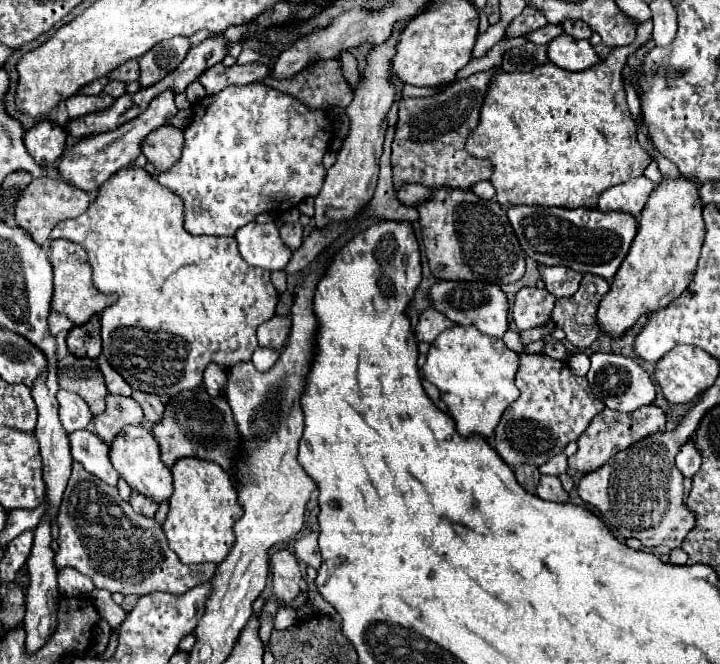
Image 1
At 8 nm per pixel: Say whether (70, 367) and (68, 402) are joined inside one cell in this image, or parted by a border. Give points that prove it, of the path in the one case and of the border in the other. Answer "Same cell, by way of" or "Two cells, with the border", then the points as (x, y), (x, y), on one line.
Two cells, with the border (60, 389), (70, 390), (75, 394), (79, 394), (94, 415)

